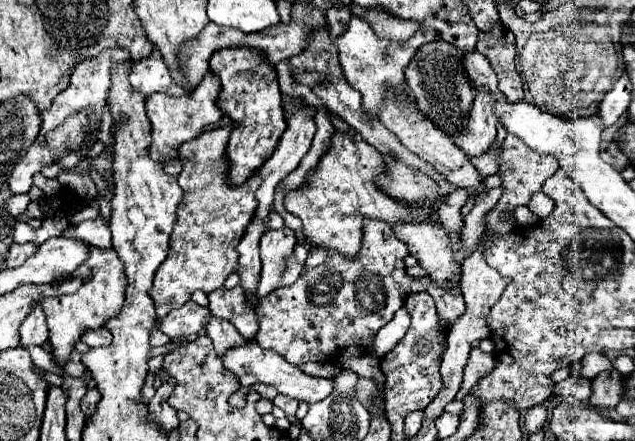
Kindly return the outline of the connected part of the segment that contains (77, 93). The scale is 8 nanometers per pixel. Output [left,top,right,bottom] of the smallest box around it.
[34,48,130,145]

